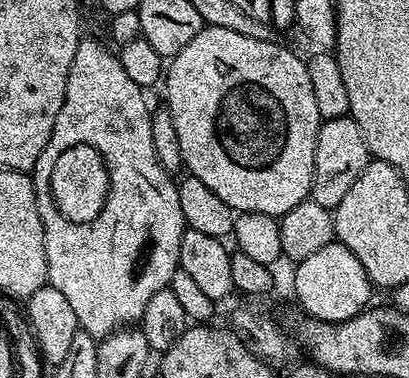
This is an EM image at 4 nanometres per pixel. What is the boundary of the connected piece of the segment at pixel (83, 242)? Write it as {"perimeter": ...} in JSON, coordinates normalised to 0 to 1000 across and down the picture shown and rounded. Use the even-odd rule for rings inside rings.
{"perimeter":[[[215,98],[198,101],[191,130],[181,140],[181,161],[171,161],[171,193],[161,204],[161,246],[152,267],[152,288],[142,288],[142,310],[132,320],[122,373],[112,373],[112,394],[103,394],[88,439],[76,455],[78,487],[93,532],[93,563],[103,574],[108,608],[117,749],[132,765],[142,765],[142,775],[159,780],[161,799],[181,817],[181,839],[196,854],[196,873],[220,881],[237,902],[315,860],[340,857],[342,841],[352,836],[357,807],[367,799],[367,786],[377,786],[377,775],[403,767],[418,751],[425,722],[440,701],[440,651],[455,608],[445,574],[445,542],[435,542],[433,476],[389,434],[386,415],[377,405],[369,362],[372,294],[359,267],[352,265],[355,233],[328,225],[328,214],[318,214],[308,183],[298,183],[291,143],[262,111],[254,114],[242,114],[235,103],[215,103]]]}

